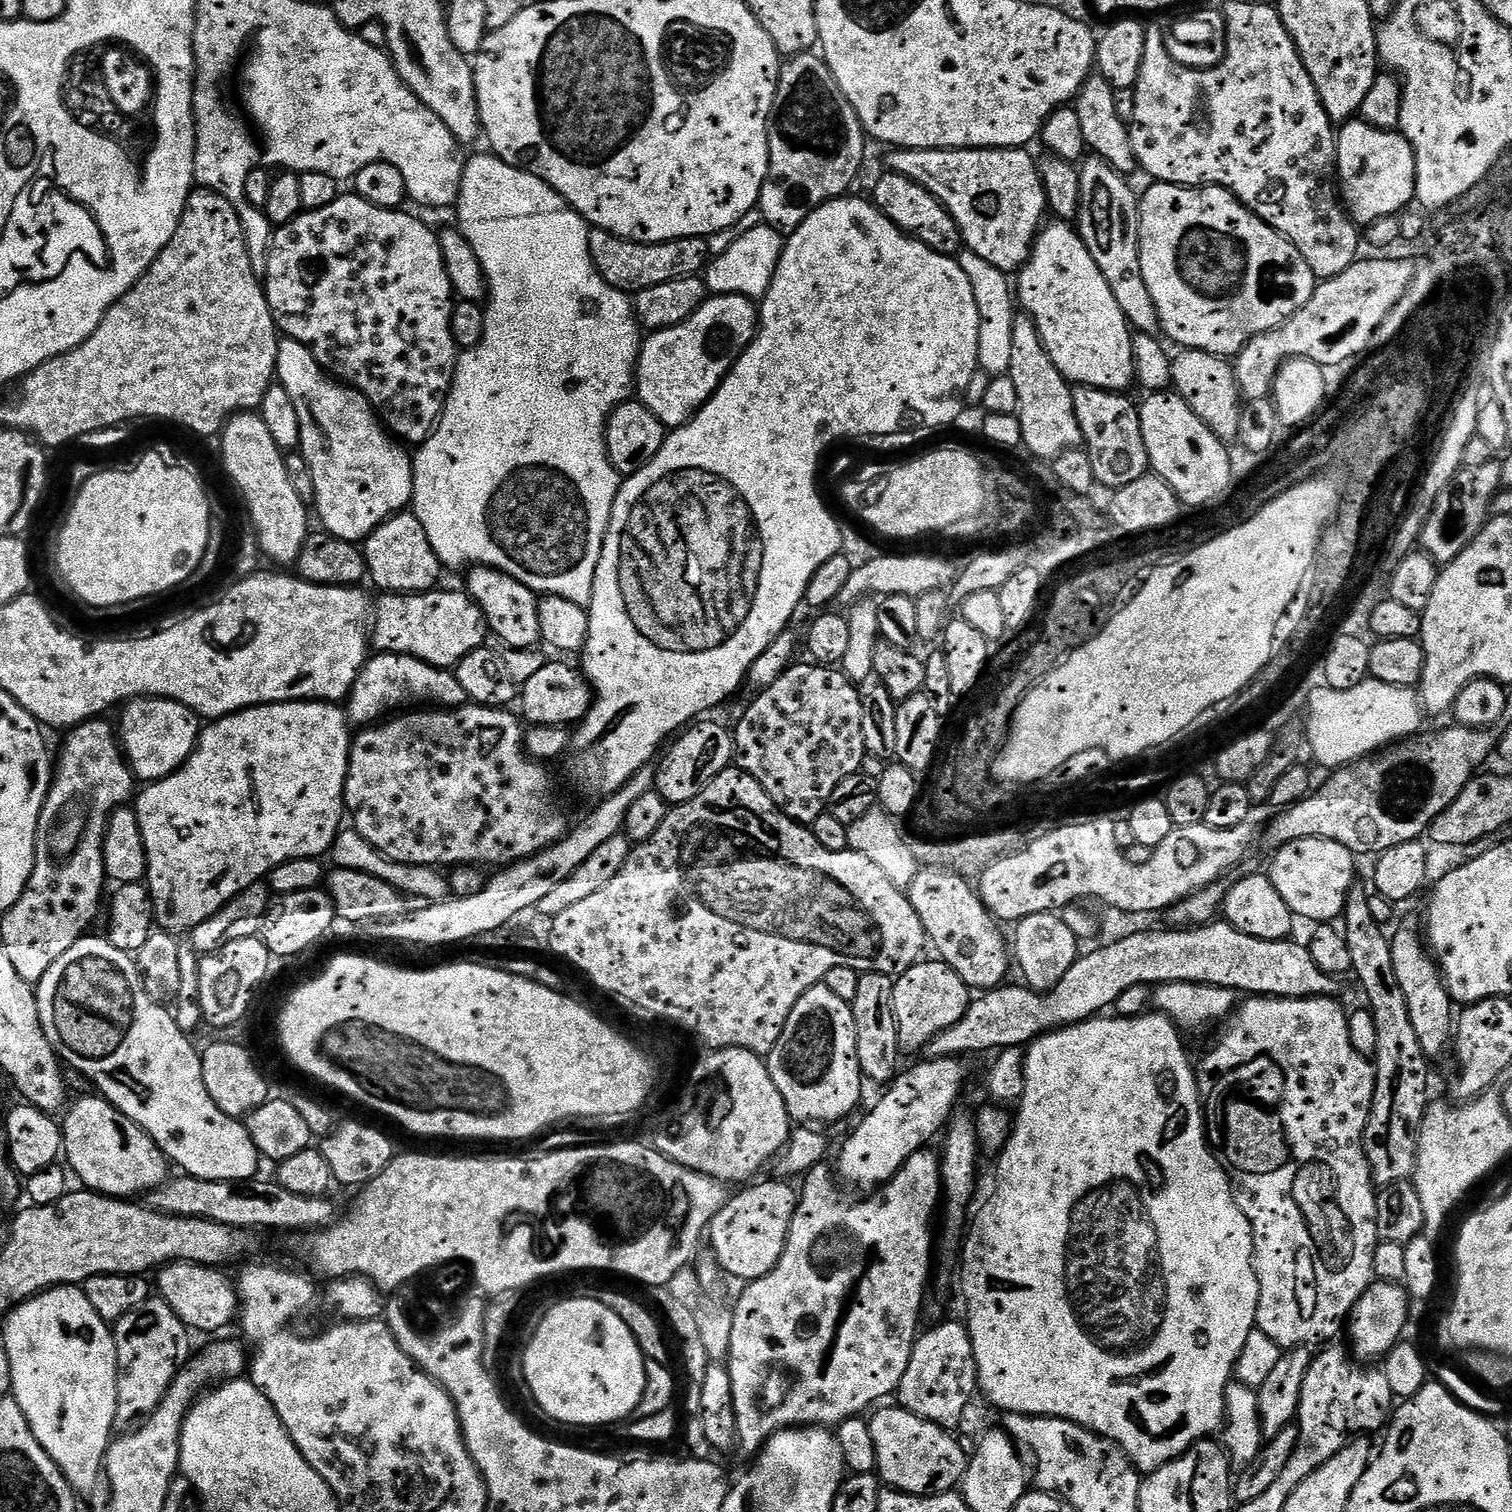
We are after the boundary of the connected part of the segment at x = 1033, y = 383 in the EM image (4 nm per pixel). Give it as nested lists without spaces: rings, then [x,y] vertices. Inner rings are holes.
[[[1027,314],[1017,315],[1014,322],[1014,355],[1010,358],[1007,376],[1018,390],[1020,425],[1022,426],[1023,447],[1029,448],[1040,460],[1051,462],[1058,454],[1081,447],[1080,427],[1074,414],[1073,385],[1050,362],[1046,346]]]

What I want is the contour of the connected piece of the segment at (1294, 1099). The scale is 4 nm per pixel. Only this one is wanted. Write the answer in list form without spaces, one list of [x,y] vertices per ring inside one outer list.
[[[1308,996],[1304,1000],[1282,1000],[1279,998],[1248,998],[1244,1005],[1241,1003],[1235,1009],[1234,1015],[1227,1021],[1228,1029],[1220,1036],[1220,1045],[1216,1052],[1220,1056],[1208,1056],[1198,1064],[1198,1080],[1201,1085],[1216,1084],[1216,1076],[1224,1076],[1224,1072],[1232,1072],[1236,1064],[1244,1064],[1244,1060],[1252,1060],[1256,1052],[1264,1052],[1260,1044],[1300,1044],[1300,1060],[1308,1060],[1307,1072],[1312,1072],[1312,1064],[1320,1060],[1320,1076],[1305,1076],[1299,1079],[1299,1084],[1292,1084],[1292,1068],[1288,1068],[1286,1087],[1288,1087],[1288,1104],[1284,1104],[1284,1112],[1280,1116],[1264,1116],[1264,1112],[1256,1112],[1256,1108],[1248,1108],[1248,1104],[1236,1104],[1236,1108],[1228,1108],[1228,1120],[1224,1120],[1224,1132],[1216,1132],[1216,1141],[1211,1147],[1218,1153],[1218,1159],[1224,1165],[1228,1180],[1232,1184],[1232,1191],[1236,1193],[1236,1201],[1246,1214],[1254,1234],[1254,1250],[1256,1251],[1256,1277],[1260,1287],[1258,1298],[1258,1314],[1256,1315],[1256,1328],[1266,1338],[1274,1338],[1274,1342],[1282,1350],[1289,1348],[1302,1348],[1316,1346],[1319,1340],[1332,1342],[1337,1339],[1340,1327],[1345,1327],[1350,1313],[1362,1294],[1374,1283],[1372,1271],[1374,1270],[1374,1250],[1378,1243],[1376,1234],[1376,1198],[1377,1189],[1372,1182],[1372,1171],[1368,1165],[1368,1155],[1364,1153],[1364,1131],[1370,1118],[1372,1099],[1376,1089],[1376,1069],[1373,1061],[1358,1050],[1354,1050],[1354,1042],[1350,1042],[1348,1029],[1349,1013],[1339,1004],[1339,999],[1326,996]]]

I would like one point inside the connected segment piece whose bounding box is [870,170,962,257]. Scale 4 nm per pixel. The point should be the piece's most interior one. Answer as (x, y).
(907, 204)

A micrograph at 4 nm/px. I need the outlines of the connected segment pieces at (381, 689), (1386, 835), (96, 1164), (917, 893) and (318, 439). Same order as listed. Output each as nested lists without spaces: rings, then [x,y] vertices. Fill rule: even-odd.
[[[376,654],[358,674],[346,707],[349,718],[360,724],[356,726],[368,726],[405,706],[439,706],[441,709],[451,710],[463,708],[468,703],[466,690],[462,690],[462,682],[458,682],[455,671],[435,668],[412,656]]]
[[[1451,726],[1452,728],[1444,728],[1441,732],[1436,732],[1433,736],[1417,735],[1415,738],[1405,739],[1403,742],[1397,743],[1395,746],[1389,747],[1387,750],[1381,751],[1379,754],[1373,755],[1371,759],[1365,758],[1359,762],[1353,763],[1351,766],[1341,766],[1331,773],[1332,776],[1324,785],[1317,787],[1315,791],[1293,804],[1292,807],[1286,808],[1275,813],[1276,817],[1272,820],[1268,832],[1266,828],[1266,840],[1268,836],[1269,849],[1275,850],[1281,848],[1284,844],[1290,842],[1298,842],[1302,838],[1326,838],[1330,842],[1338,842],[1342,846],[1346,846],[1346,850],[1350,850],[1357,857],[1363,856],[1375,857],[1381,852],[1390,850],[1394,846],[1398,846],[1402,842],[1410,842],[1411,840],[1420,840],[1421,837],[1431,829],[1434,818],[1438,818],[1438,814],[1442,814],[1442,810],[1446,810],[1458,798],[1458,794],[1462,794],[1464,788],[1471,785],[1474,777],[1477,775],[1476,767],[1484,764],[1488,760],[1488,755],[1495,753],[1498,748],[1498,736],[1495,731],[1485,730],[1482,728],[1461,728],[1459,726]]]
[[[99,1094],[72,1101],[72,1109],[70,1104],[63,1113],[64,1120],[62,1116],[62,1156],[65,1161],[68,1159],[67,1167],[72,1172],[76,1171],[85,1189],[99,1192],[102,1196],[140,1198],[169,1179],[168,1157],[135,1122],[126,1118],[126,1114],[122,1114]]]
[[[921,870],[910,882],[906,890],[908,901],[914,906],[914,914],[924,927],[925,937],[936,947],[935,955],[950,965],[958,975],[964,979],[964,983],[972,990],[991,990],[1001,987],[1008,976],[1008,964],[1010,968],[1010,948],[1004,945],[1004,936],[1000,933],[1001,925],[995,916],[988,911],[988,907],[980,900],[980,893],[969,881],[961,876],[955,876],[953,872],[939,870]]]
[[[281,339],[278,346],[278,358],[276,359],[275,379],[286,390],[286,394],[290,394],[290,402],[294,402],[294,410],[298,410],[298,422],[300,423],[300,447],[299,451],[306,458],[306,462],[312,471],[314,478],[314,490],[316,491],[316,499],[314,501],[314,512],[320,515],[323,531],[330,533],[331,536],[337,536],[343,540],[353,542],[363,542],[367,540],[368,535],[376,529],[380,524],[385,524],[390,517],[398,512],[405,511],[412,502],[412,461],[413,457],[403,452],[405,449],[386,431],[381,419],[376,414],[376,409],[372,407],[372,403],[362,395],[356,388],[345,386],[341,381],[333,378],[329,373],[321,368],[320,364],[314,358],[314,354],[310,354],[310,350],[306,350],[306,346],[302,346],[302,342],[294,342],[293,340]]]

